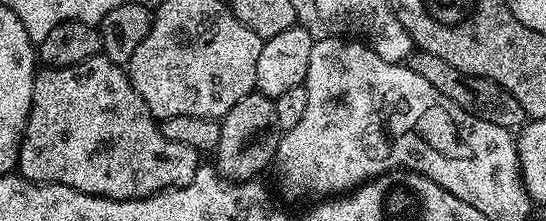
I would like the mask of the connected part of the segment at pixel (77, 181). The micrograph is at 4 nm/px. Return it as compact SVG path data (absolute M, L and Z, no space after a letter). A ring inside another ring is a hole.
M101 54L94 58L86 58L86 62L78 62L69 68L41 67L36 74L34 82L34 94L32 95L32 109L28 115L28 125L24 128L24 138L20 142L20 158L18 161L19 175L34 184L61 184L70 186L79 192L85 192L91 196L105 196L111 200L141 200L147 196L153 196L155 192L167 192L170 188L185 188L194 178L194 174L202 163L201 153L194 150L194 146L186 146L179 142L170 142L160 133L160 126L152 111L142 102L142 94L134 90L127 71L121 65Z

